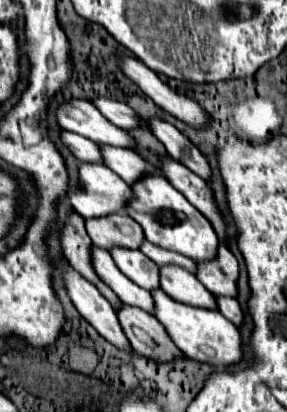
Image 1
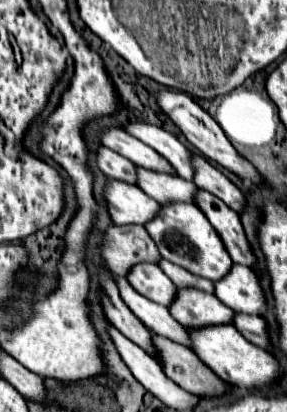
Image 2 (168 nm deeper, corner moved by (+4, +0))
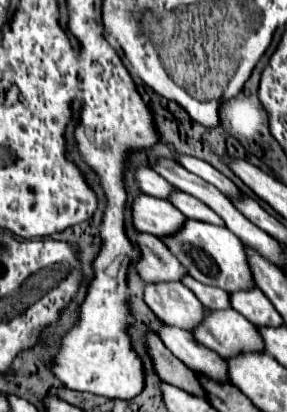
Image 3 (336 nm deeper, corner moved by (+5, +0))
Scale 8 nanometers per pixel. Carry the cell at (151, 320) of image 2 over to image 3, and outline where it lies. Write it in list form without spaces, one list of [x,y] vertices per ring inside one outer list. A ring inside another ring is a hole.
[[[160,321],[156,333],[186,367],[190,367],[192,371],[204,371],[204,375],[212,375],[212,379],[228,381],[228,377],[224,375],[224,359],[198,343],[190,331]]]

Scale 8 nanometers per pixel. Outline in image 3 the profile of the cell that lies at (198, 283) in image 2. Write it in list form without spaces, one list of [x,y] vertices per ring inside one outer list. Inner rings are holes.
[[[184,275],[184,277],[182,277],[182,283],[200,299],[200,303],[202,303],[206,309],[228,309],[228,293],[226,293],[224,289],[198,283],[198,281],[192,279],[190,275]]]

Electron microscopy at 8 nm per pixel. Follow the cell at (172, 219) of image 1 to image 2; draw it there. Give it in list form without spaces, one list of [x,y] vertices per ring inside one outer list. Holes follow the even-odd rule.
[[[189,203],[163,205],[161,213],[153,221],[149,221],[145,229],[153,237],[153,241],[157,243],[165,259],[169,259],[171,263],[177,263],[179,267],[185,267],[193,275],[201,275],[205,279],[217,281],[217,279],[223,279],[233,267],[233,259],[225,251],[225,245],[221,243],[221,237],[217,235],[217,231],[209,227],[209,219],[205,219],[205,215],[201,215],[201,211],[197,211],[197,207]]]

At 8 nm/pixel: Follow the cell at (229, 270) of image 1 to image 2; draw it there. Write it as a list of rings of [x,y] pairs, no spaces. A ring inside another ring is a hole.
[[[235,265],[227,277],[215,283],[215,295],[235,313],[241,311],[251,315],[265,315],[267,311],[265,293],[255,273],[243,265]]]

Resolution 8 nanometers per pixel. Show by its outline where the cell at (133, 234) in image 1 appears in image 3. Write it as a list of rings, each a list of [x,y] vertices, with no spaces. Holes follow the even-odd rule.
[[[136,233],[136,243],[140,249],[140,261],[136,265],[138,275],[146,283],[162,283],[162,281],[180,281],[184,275],[184,267],[170,255],[168,247],[160,243],[158,237],[150,233]]]

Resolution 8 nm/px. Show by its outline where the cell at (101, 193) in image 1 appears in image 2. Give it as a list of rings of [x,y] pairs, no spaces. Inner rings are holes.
[[[109,179],[105,199],[115,225],[145,225],[161,211],[161,205],[155,199],[149,199],[137,185],[115,179]]]

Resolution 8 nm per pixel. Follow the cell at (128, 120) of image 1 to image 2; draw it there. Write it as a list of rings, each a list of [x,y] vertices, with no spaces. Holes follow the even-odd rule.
[[[129,123],[127,133],[141,139],[149,147],[153,147],[157,153],[161,153],[183,179],[193,179],[193,165],[189,163],[189,149],[171,133],[167,133],[161,127],[149,125],[149,123]]]

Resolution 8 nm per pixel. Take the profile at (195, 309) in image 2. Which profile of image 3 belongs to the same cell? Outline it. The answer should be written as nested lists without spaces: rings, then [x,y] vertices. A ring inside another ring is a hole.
[[[234,309],[206,311],[192,335],[220,357],[232,355],[232,351],[262,351],[256,327]]]

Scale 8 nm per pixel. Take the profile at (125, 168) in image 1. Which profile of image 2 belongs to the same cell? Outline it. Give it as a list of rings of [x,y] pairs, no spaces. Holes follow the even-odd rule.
[[[137,167],[137,177],[137,185],[159,203],[193,203],[193,191],[197,191],[197,185],[193,181],[155,173],[143,167]]]

